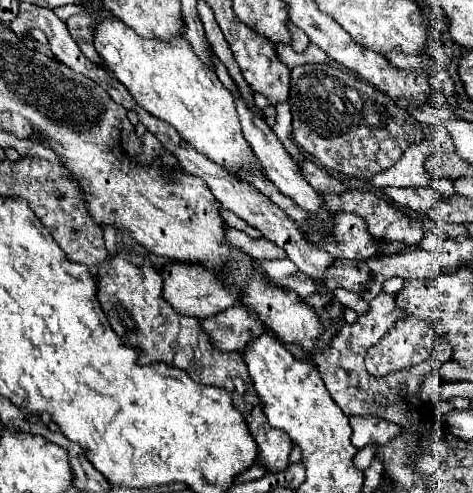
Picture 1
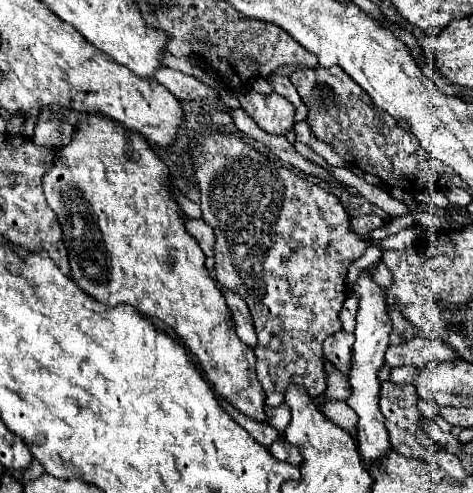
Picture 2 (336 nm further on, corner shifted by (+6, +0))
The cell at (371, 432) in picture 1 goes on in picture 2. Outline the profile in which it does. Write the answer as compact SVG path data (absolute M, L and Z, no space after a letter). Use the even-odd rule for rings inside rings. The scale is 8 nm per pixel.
M323 358L325 364L325 372L327 372L327 402L329 400L345 400L349 398L349 380L347 376L337 370L327 358Z

